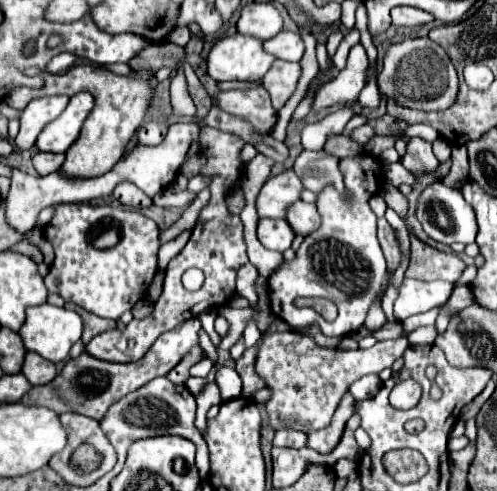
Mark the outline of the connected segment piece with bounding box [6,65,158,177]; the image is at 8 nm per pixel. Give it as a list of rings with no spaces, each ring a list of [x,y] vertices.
[[[74,65],[64,73],[58,75],[46,73],[42,77],[44,85],[40,89],[32,87],[12,89],[6,97],[6,103],[14,109],[24,109],[32,99],[52,93],[68,97],[78,91],[88,91],[94,97],[94,109],[90,111],[90,117],[86,117],[78,141],[74,141],[74,145],[70,145],[70,149],[66,151],[66,161],[60,169],[68,177],[98,177],[110,171],[118,163],[118,159],[126,153],[126,145],[130,143],[136,129],[144,123],[146,113],[152,105],[152,95],[158,89],[158,81],[154,79],[152,69],[140,69],[134,75],[114,75],[110,71],[100,69],[98,65]]]

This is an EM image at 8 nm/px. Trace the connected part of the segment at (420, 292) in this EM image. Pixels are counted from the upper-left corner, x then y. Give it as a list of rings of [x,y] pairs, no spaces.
[[[404,279],[394,303],[396,321],[404,321],[406,317],[444,305],[450,299],[452,289],[452,283],[422,283],[418,279]]]

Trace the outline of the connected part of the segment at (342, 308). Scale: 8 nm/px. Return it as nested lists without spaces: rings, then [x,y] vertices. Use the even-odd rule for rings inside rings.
[[[362,153],[358,157],[340,159],[340,169],[342,169],[346,187],[352,193],[352,199],[344,201],[332,185],[326,185],[326,189],[322,189],[322,193],[316,195],[316,207],[318,207],[318,213],[322,217],[320,227],[314,233],[304,237],[304,241],[302,241],[302,245],[296,251],[292,261],[284,259],[280,263],[280,267],[274,269],[268,275],[268,297],[270,297],[272,313],[276,317],[284,319],[292,329],[306,329],[310,325],[318,325],[320,331],[324,335],[330,335],[330,337],[348,335],[348,333],[354,333],[356,329],[360,329],[360,325],[366,319],[366,313],[368,313],[370,305],[374,303],[374,299],[378,297],[380,291],[390,287],[390,281],[392,281],[390,273],[386,271],[386,261],[384,261],[384,255],[382,255],[382,249],[380,249],[380,243],[378,243],[378,237],[376,237],[376,215],[372,213],[372,209],[368,205],[368,199],[372,195],[376,195],[384,184],[385,177],[382,176],[382,163],[380,163],[378,157]],[[296,297],[326,297],[326,299],[330,299],[338,307],[336,321],[328,323],[320,315],[300,317],[300,309],[294,305]]]

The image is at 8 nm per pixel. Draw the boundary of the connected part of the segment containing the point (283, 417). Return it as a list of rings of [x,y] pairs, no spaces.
[[[294,331],[264,333],[254,369],[264,381],[266,389],[270,389],[270,397],[266,401],[270,429],[292,429],[302,433],[324,429],[330,425],[338,401],[344,397],[348,387],[364,375],[378,375],[386,367],[392,367],[392,363],[402,357],[408,345],[408,339],[400,337],[392,341],[380,341],[370,349],[344,351],[338,347],[320,347],[312,337]]]

